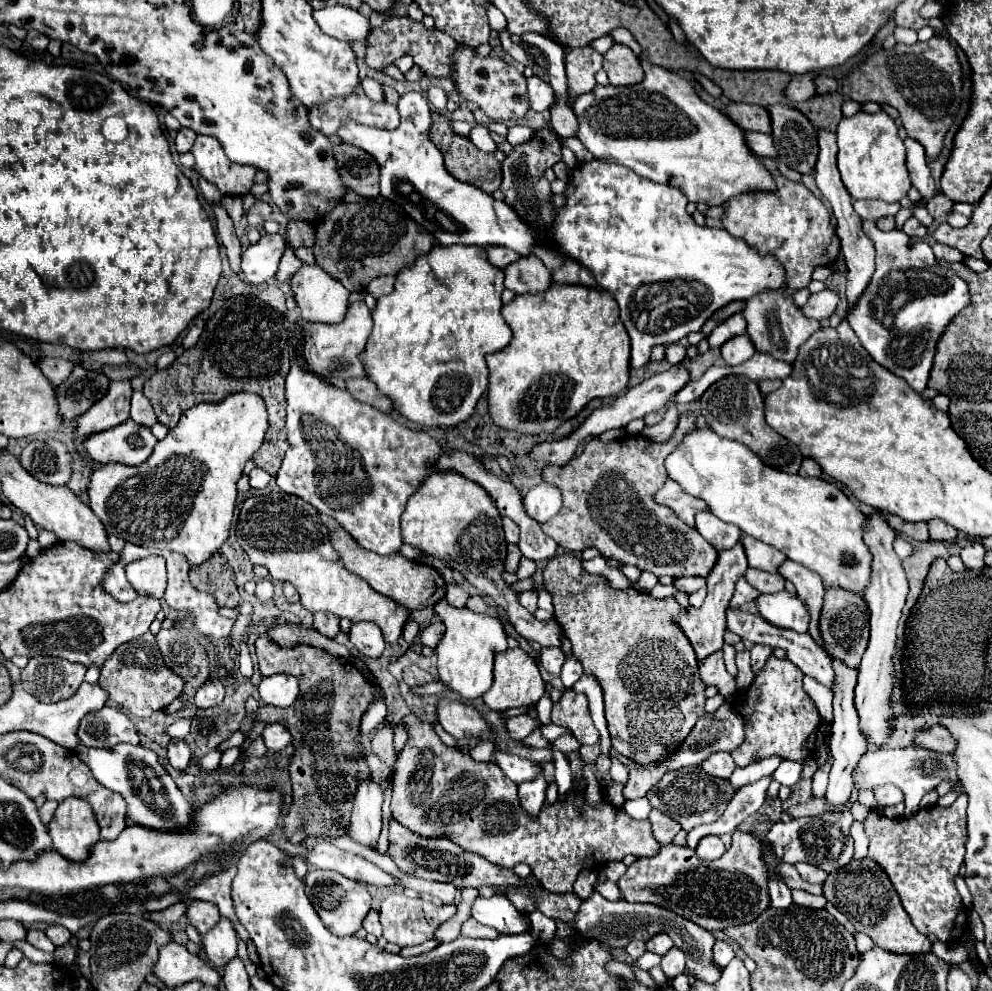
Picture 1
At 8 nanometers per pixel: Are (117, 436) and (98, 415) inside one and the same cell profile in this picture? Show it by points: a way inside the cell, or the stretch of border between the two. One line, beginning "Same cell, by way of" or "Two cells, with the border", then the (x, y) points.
Two cells, with the border (87, 456), (84, 441), (88, 435), (112, 429), (112, 427), (125, 423), (130, 418)

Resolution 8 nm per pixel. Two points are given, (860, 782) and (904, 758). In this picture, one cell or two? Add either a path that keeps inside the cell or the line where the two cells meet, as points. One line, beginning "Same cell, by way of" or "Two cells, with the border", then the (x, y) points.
Same cell, by way of (882, 771)

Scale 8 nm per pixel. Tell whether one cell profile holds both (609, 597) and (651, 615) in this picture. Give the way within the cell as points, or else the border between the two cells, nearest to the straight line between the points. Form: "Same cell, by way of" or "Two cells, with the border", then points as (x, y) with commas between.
Same cell, by way of (626, 611)

